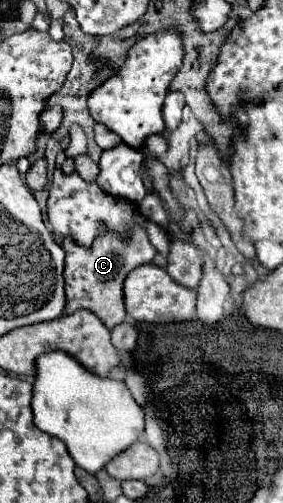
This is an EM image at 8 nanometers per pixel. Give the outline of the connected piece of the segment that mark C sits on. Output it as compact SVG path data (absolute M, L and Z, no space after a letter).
M133 223L129 227L131 241L123 241L115 231L101 233L91 247L77 245L71 237L63 239L65 257L65 293L67 293L67 307L65 313L73 313L77 309L93 311L103 323L111 329L121 323L127 315L125 299L123 299L123 281L127 273L139 265L151 263L155 257L155 247L147 239L147 231Z

